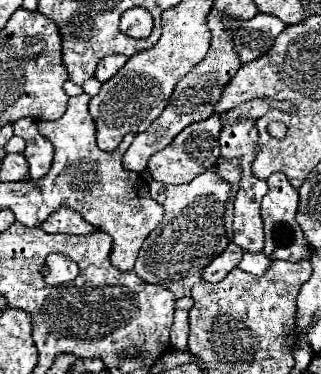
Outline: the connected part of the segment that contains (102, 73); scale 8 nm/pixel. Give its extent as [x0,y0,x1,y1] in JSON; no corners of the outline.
[95,56,127,82]

